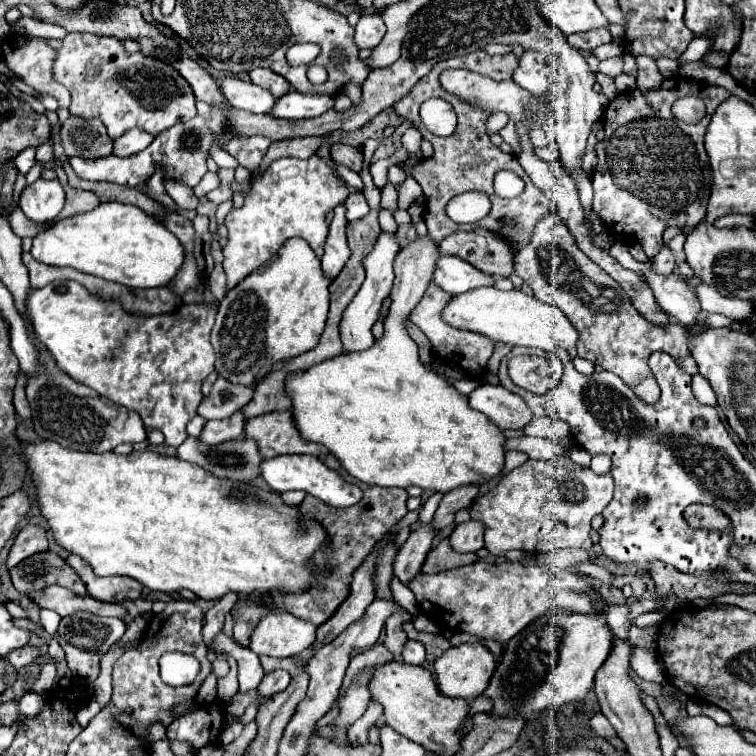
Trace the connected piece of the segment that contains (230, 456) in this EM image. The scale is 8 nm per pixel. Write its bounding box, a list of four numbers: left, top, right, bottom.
[177,437,261,481]

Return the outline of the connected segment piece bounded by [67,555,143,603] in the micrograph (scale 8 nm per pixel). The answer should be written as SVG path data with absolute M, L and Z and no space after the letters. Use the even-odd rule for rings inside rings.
M69 555L67 563L75 567L75 571L81 575L83 583L87 585L87 593L95 599L101 601L127 601L127 599L137 599L141 595L143 585L139 587L139 581L127 579L127 577L99 577L79 559L77 555Z

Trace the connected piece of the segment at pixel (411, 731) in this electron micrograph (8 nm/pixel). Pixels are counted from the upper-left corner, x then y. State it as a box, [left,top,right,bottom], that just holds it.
[367,659,469,755]

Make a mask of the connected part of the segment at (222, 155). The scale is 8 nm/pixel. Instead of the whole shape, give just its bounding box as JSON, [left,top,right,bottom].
[210,139,239,167]

